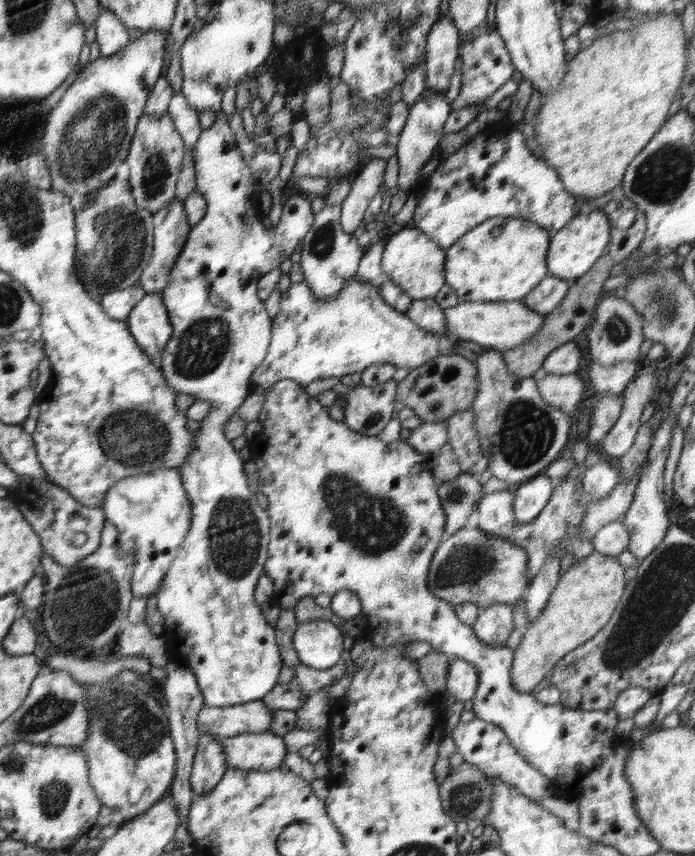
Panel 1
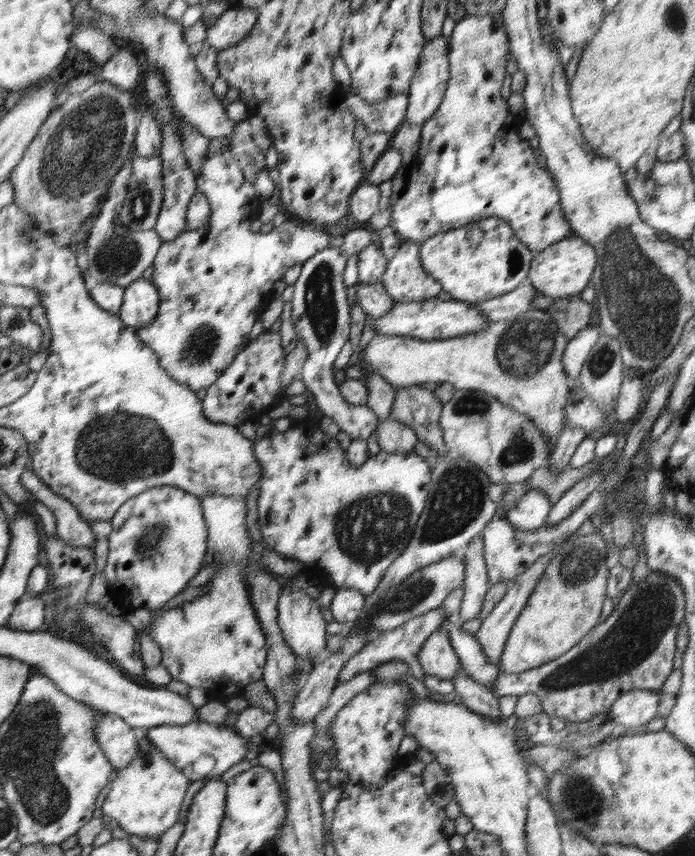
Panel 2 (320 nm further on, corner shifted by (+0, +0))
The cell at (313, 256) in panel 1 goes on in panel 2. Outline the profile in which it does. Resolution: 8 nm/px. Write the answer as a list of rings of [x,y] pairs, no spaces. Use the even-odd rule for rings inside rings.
[[[329,246],[302,263],[301,274],[293,285],[290,304],[294,307],[295,331],[309,350],[300,374],[305,387],[314,394],[320,412],[329,416],[340,427],[340,431],[349,434],[352,440],[367,440],[378,426],[376,413],[368,405],[354,406],[346,402],[334,381],[334,360],[348,342],[351,329],[351,309],[346,302],[348,288],[343,278],[347,260],[347,254],[338,247]]]

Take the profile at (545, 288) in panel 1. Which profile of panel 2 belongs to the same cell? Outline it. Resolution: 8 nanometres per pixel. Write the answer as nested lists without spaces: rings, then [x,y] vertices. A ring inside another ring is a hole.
[[[532,284],[523,286],[506,294],[495,296],[490,300],[475,302],[475,307],[489,320],[489,322],[498,322],[508,319],[517,319],[529,310],[535,309],[532,302],[539,294]]]

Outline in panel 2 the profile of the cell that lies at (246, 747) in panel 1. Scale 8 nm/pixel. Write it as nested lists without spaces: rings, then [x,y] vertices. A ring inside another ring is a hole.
[[[200,721],[181,725],[163,724],[143,731],[145,731],[144,735],[147,736],[151,746],[160,750],[162,757],[170,760],[176,769],[186,773],[188,778],[193,781],[204,778],[202,775],[196,775],[193,772],[193,764],[201,756],[212,756],[214,758],[216,764],[214,764],[208,778],[216,779],[220,778],[226,770],[229,770],[230,766],[241,762],[242,756],[246,754],[244,744],[246,744],[248,738],[242,738],[242,735],[238,736],[237,730],[232,730],[232,727],[214,726],[214,723],[210,722]]]

